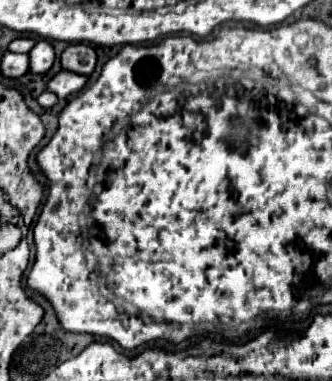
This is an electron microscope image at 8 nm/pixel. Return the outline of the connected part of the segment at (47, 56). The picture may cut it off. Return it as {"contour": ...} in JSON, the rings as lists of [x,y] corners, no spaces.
{"contour":[[[38,40],[28,56],[30,56],[30,72],[36,74],[48,72],[56,60],[56,52],[48,40]]]}

